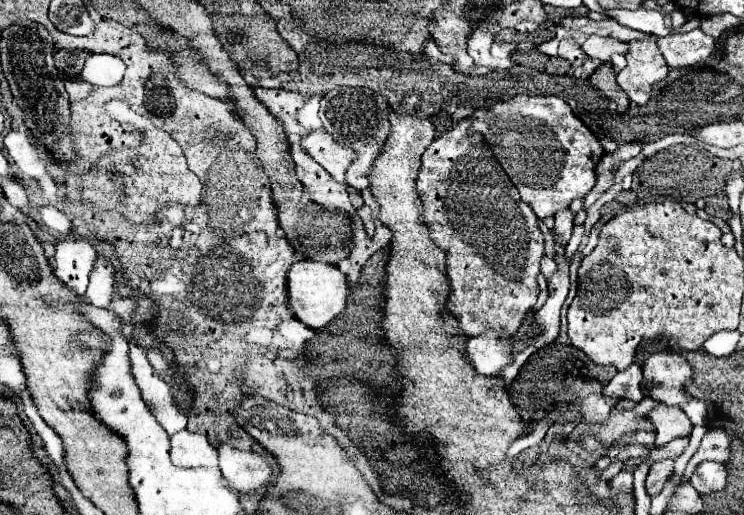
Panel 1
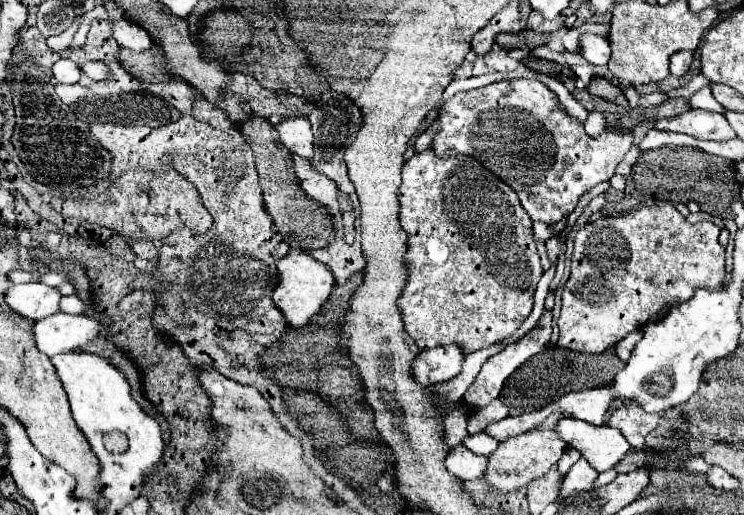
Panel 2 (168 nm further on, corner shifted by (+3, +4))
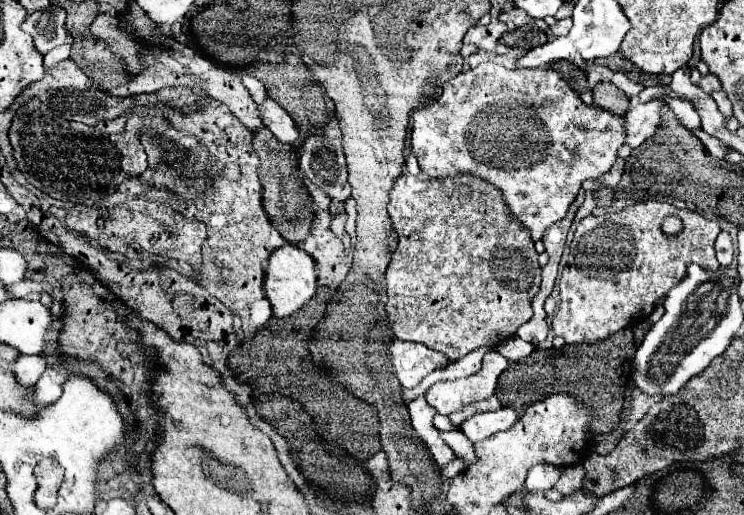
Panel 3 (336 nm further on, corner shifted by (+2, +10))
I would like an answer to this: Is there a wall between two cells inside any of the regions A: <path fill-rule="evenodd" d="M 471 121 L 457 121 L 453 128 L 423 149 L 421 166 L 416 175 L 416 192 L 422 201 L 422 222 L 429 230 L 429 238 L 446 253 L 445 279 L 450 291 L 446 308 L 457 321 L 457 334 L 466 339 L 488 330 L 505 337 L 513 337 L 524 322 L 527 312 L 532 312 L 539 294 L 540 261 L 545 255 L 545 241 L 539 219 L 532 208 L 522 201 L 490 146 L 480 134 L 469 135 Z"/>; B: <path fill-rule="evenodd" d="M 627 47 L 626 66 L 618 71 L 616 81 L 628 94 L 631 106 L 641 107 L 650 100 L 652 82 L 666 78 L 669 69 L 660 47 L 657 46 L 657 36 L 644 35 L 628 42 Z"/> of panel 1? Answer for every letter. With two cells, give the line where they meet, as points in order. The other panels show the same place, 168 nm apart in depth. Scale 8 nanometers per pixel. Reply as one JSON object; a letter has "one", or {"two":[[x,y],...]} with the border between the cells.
{"A":"one","B":"one"}

